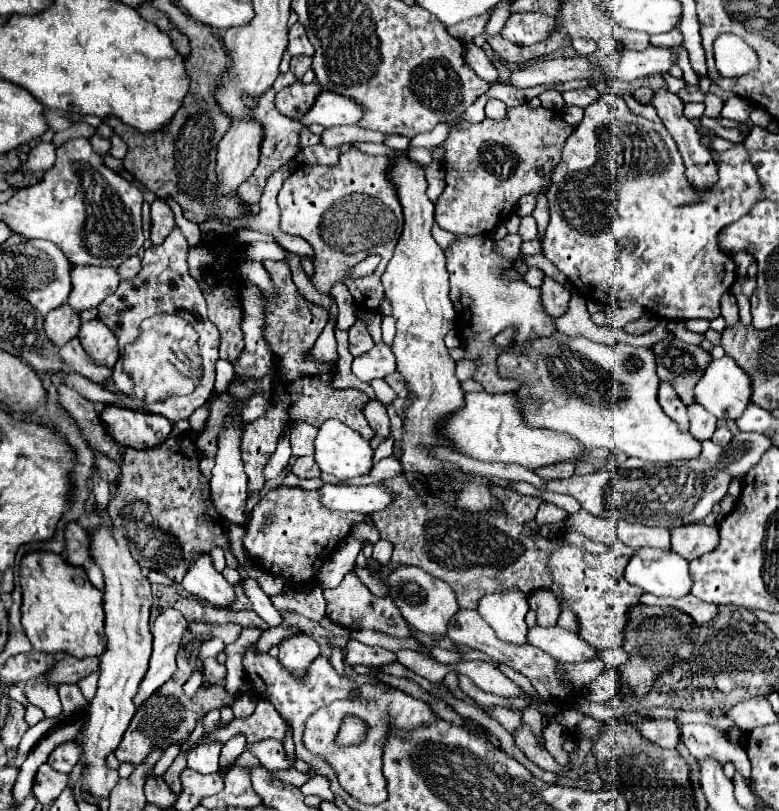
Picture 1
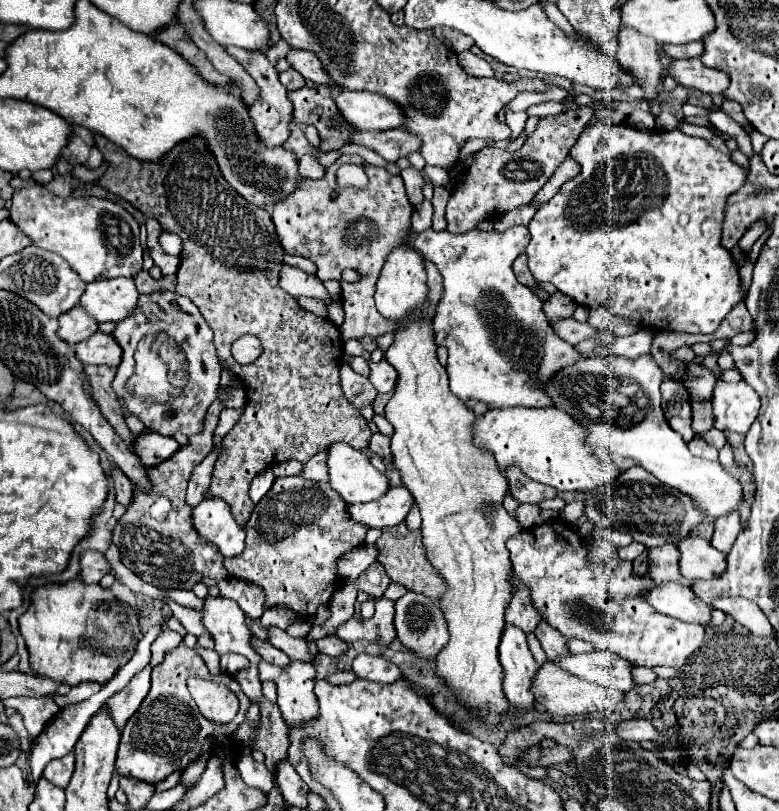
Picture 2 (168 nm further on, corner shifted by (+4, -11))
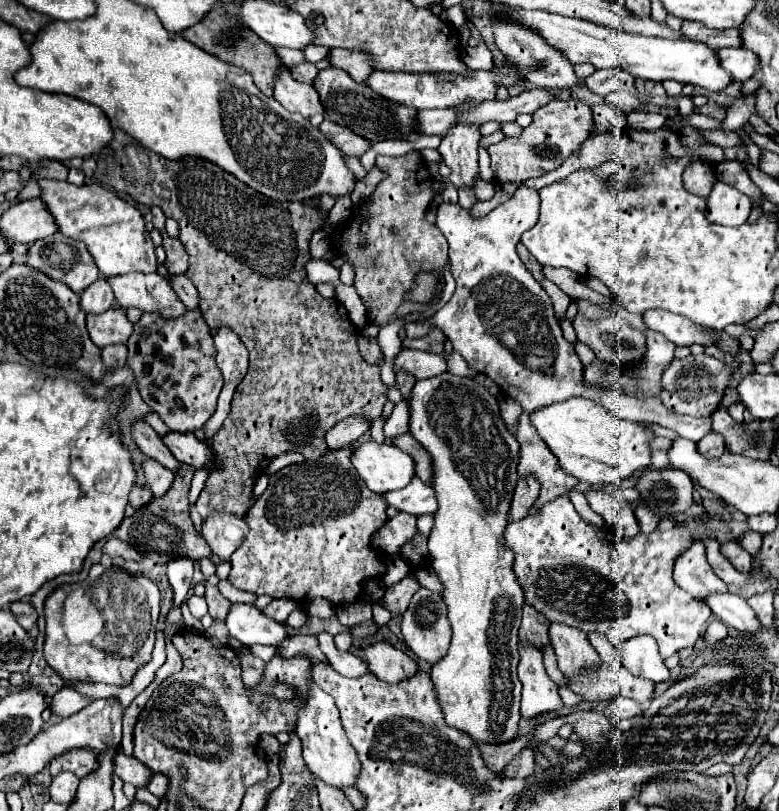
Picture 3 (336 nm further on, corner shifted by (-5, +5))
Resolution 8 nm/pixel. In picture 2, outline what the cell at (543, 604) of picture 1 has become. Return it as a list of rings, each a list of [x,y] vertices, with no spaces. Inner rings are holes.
[[[544,620],[538,624],[538,628],[534,630],[534,634],[540,640],[540,644],[542,644],[548,660],[556,660],[562,654],[568,654],[566,638],[556,628],[550,628],[550,624],[546,624]]]

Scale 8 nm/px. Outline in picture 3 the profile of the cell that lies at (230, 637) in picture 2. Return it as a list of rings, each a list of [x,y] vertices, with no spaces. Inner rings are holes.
[[[233,604],[227,614],[227,628],[233,638],[245,646],[279,646],[287,638],[283,624],[263,616],[253,604]]]

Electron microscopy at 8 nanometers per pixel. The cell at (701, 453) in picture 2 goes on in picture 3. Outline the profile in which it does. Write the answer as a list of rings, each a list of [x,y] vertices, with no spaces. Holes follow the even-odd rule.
[[[709,432],[705,438],[697,442],[697,448],[699,452],[703,452],[703,456],[715,458],[725,452],[725,442],[723,442],[723,436],[719,436],[717,432]]]

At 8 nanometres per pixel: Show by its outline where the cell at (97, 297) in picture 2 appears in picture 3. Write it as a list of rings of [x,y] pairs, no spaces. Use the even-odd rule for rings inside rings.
[[[131,272],[127,276],[111,276],[107,282],[115,292],[117,304],[123,308],[155,312],[163,320],[179,318],[185,312],[185,306],[175,296],[171,284],[159,274],[143,276],[139,272]]]

